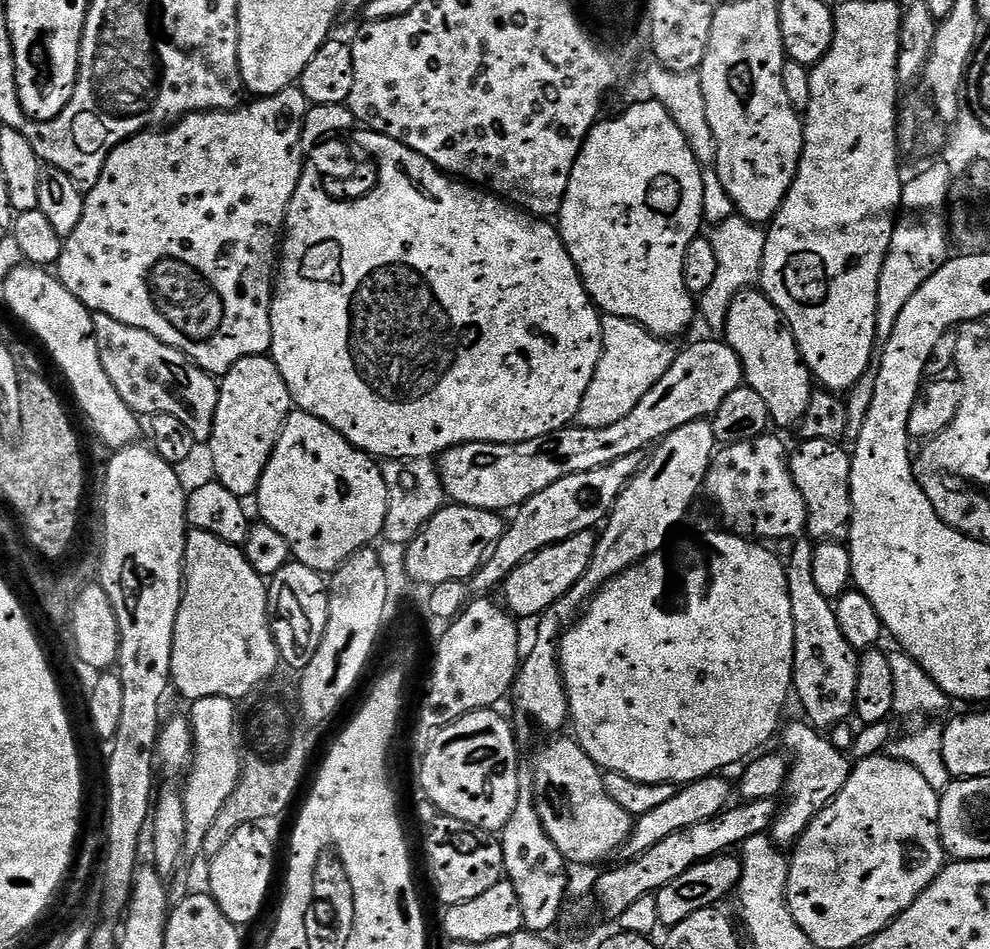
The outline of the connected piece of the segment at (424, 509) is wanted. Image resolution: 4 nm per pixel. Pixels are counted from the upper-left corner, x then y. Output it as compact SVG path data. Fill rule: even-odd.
M431 459L423 460L384 460L380 464L380 473L384 476L388 491L388 509L384 523L383 539L392 544L407 546L424 528L424 523L438 510L445 507L446 497L440 481L440 469Z

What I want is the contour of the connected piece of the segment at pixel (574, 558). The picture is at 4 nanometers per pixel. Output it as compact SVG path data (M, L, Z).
M595 531L574 534L574 538L566 538L566 542L558 542L554 546L546 546L538 550L522 566L518 566L504 580L502 604L513 617L539 617L547 608L554 606L558 598L562 598L586 574L590 566L590 558L594 558L594 550L598 536Z

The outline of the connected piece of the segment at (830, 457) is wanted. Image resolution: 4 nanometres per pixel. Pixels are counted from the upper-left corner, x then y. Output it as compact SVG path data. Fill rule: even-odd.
M806 440L799 445L797 452L790 456L792 465L792 477L802 490L802 498L808 503L807 535L813 541L839 540L847 541L848 532L852 528L852 491L850 490L850 474L852 473L852 458L849 449L844 449L843 443L834 440Z

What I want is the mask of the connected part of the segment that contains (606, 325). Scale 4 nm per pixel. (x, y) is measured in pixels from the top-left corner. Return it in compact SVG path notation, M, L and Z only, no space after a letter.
M605 315L602 319L602 358L598 358L598 370L594 370L594 378L590 378L590 386L586 389L586 398L582 398L582 406L578 410L575 423L581 428L605 428L614 426L614 422L622 422L642 398L670 370L677 354L667 339L655 336L632 320Z

